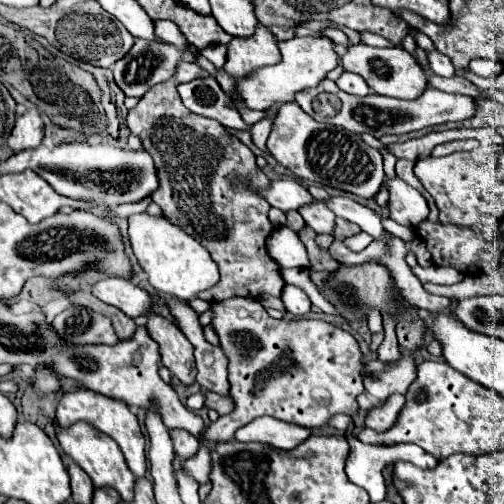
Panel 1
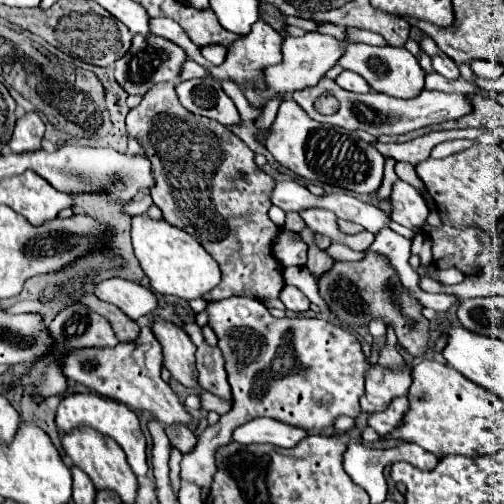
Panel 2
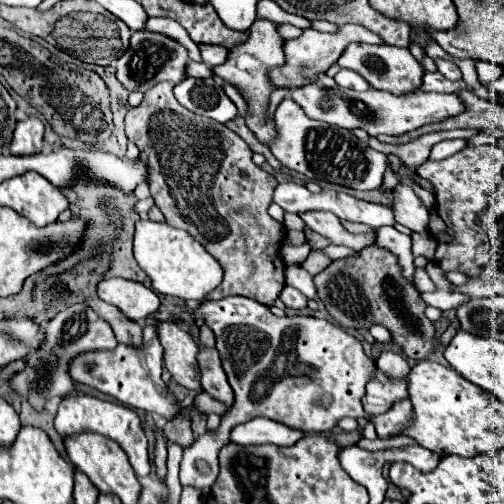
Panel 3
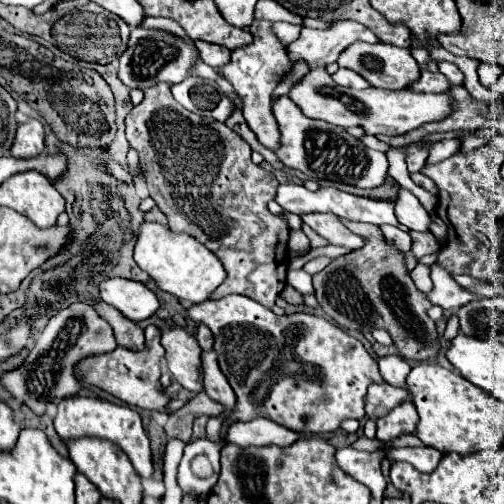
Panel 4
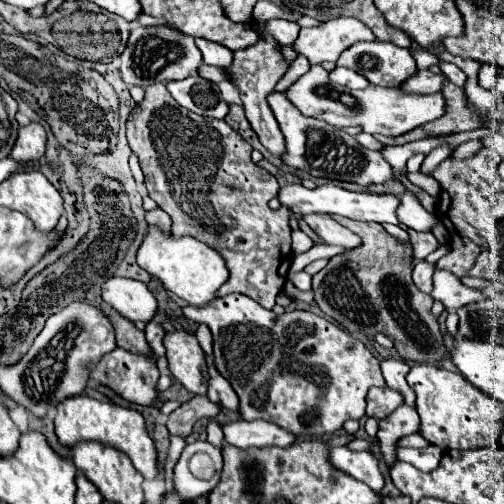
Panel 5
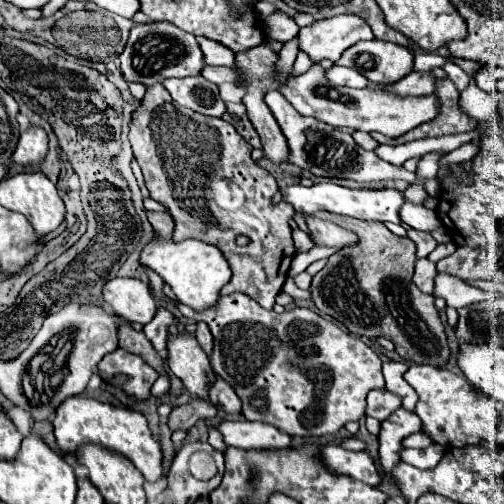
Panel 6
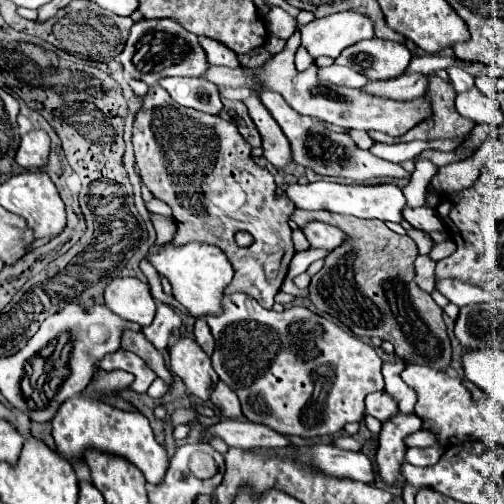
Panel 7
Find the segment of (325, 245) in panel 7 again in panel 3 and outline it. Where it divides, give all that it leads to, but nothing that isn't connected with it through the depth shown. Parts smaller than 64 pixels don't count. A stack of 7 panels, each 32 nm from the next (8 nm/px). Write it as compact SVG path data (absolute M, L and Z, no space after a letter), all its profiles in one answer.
M306 212L300 214L300 218L306 222L306 226L310 226L314 232L328 238L332 244L342 244L358 252L368 242L372 242L372 236L348 232L332 212Z

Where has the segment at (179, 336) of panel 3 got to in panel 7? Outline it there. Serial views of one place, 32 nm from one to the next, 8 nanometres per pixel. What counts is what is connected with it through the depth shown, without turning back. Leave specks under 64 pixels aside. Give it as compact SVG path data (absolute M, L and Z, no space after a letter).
M180 338L170 346L170 370L180 376L186 388L202 402L210 400L212 386L218 384L218 376L210 364L210 356L190 338Z

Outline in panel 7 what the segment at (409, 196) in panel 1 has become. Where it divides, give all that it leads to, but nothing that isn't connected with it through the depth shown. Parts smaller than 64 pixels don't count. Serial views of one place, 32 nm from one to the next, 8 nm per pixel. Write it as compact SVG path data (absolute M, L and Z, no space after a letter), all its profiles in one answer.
M420 206L420 208L404 208L404 212L402 212L402 216L404 216L404 220L408 220L414 228L418 228L418 230L424 230L424 232L444 232L446 228L444 228L444 222L442 222L442 218L432 210L432 208L424 208L424 206Z

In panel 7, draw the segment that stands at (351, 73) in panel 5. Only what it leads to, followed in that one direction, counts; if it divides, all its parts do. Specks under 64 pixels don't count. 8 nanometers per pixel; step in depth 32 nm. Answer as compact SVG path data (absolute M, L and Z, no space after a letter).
M328 66L328 68L318 68L318 78L326 80L330 84L338 84L338 86L348 86L348 88L362 88L368 78L360 76L358 72L354 72L352 68L346 66Z

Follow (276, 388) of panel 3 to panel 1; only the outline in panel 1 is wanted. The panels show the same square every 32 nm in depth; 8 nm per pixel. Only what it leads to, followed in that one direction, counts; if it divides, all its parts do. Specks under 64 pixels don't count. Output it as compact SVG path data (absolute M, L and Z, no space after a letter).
M228 298L222 302L214 302L210 306L212 310L212 326L220 338L220 348L224 350L228 358L228 382L232 386L232 398L234 398L234 410L226 416L220 416L216 422L212 422L204 430L204 440L200 442L198 452L192 458L184 460L184 472L194 478L198 484L210 482L212 472L212 448L216 444L224 444L234 440L236 428L252 422L258 416L272 416L288 424L298 424L308 430L322 428L330 422L336 414L348 414L354 416L358 412L356 398L364 392L362 384L362 352L356 342L356 338L324 320L276 320L270 318L266 308L256 298Z

